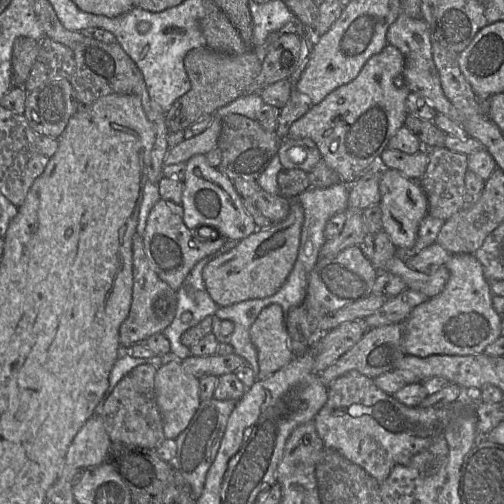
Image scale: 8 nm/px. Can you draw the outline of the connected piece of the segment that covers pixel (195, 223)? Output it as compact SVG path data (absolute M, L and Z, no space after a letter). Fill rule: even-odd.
M195 155L186 162L183 184L183 221L190 230L196 230L200 233L200 235L205 235L203 231L207 231L207 233L212 232L213 234L218 232L218 234L224 239L239 241L253 234L257 230L252 216L246 210L241 196L234 187L233 181L222 174L219 169L212 167L209 164L206 155Z

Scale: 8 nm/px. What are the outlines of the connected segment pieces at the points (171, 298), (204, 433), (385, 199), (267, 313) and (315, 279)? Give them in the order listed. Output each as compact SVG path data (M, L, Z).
M135 234L132 241L133 252L133 294L129 314L120 326L120 344L129 350L134 344L144 342L150 336L161 333L174 320L178 295L152 269L144 250L143 239Z
M214 397L201 401L189 425L175 439L177 450L172 465L188 481L197 499L204 490L207 472L215 460L236 403L234 400L217 400Z
M381 169L379 184L382 213L382 231L386 232L397 248L412 248L417 240L421 221L428 215L428 200L417 181L396 170Z
M278 304L261 310L250 328L250 339L257 350L257 379L270 377L295 356L289 344L285 315Z
M352 246L331 257L321 257L307 279L305 303L308 308L333 312L372 294L379 271L364 256L359 246Z

